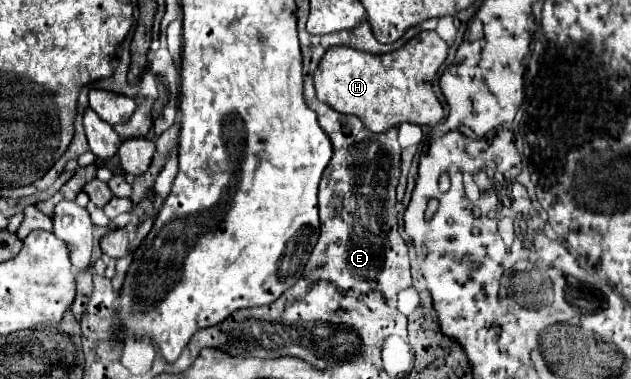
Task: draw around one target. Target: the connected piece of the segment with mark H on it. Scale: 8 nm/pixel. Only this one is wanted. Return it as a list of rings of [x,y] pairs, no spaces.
[[[420,32],[402,48],[386,54],[334,46],[328,48],[314,72],[316,96],[342,114],[358,116],[372,132],[388,132],[404,122],[436,126],[444,118],[444,110],[432,92],[432,78],[446,56],[448,44],[436,32]]]

